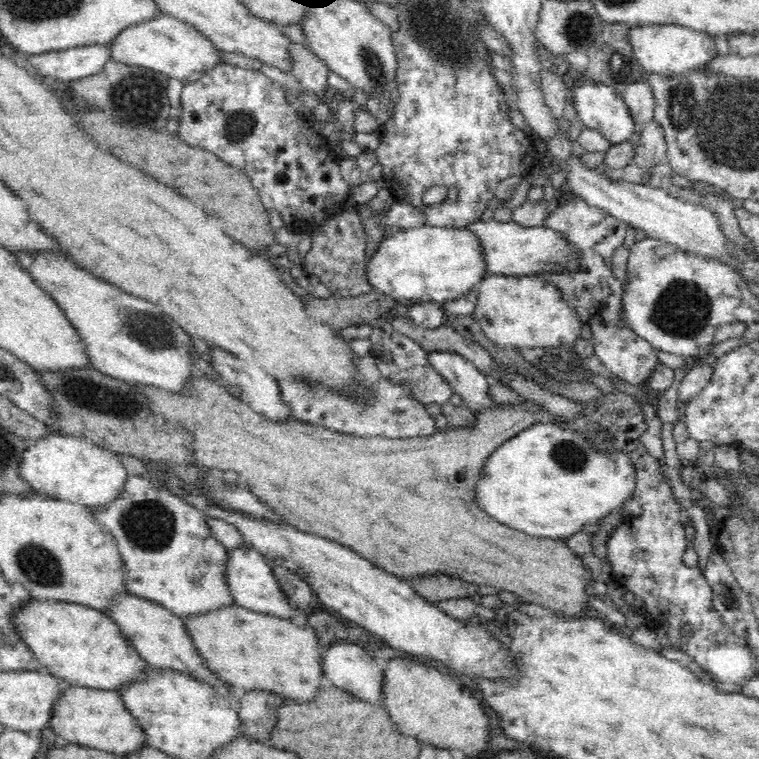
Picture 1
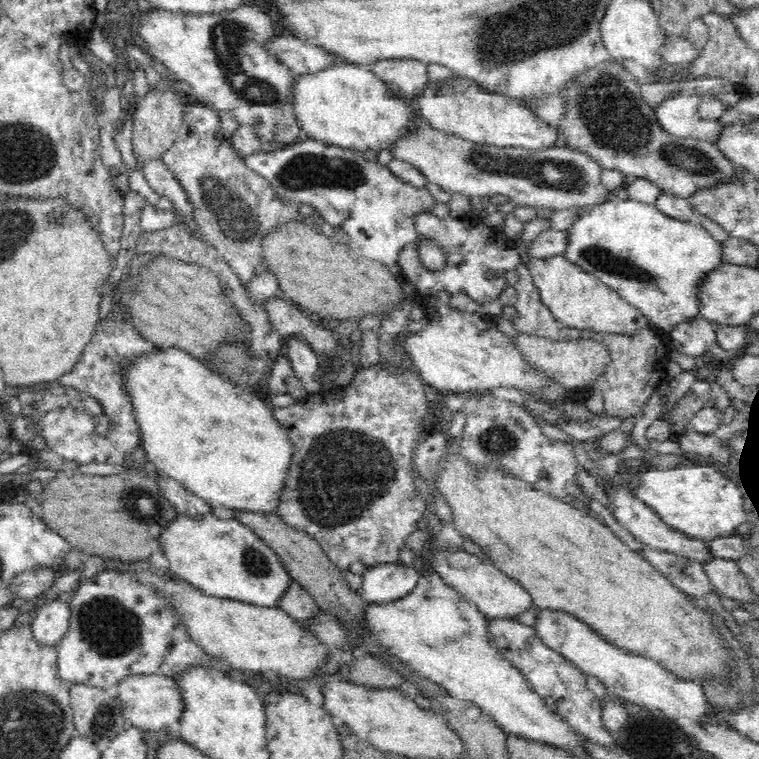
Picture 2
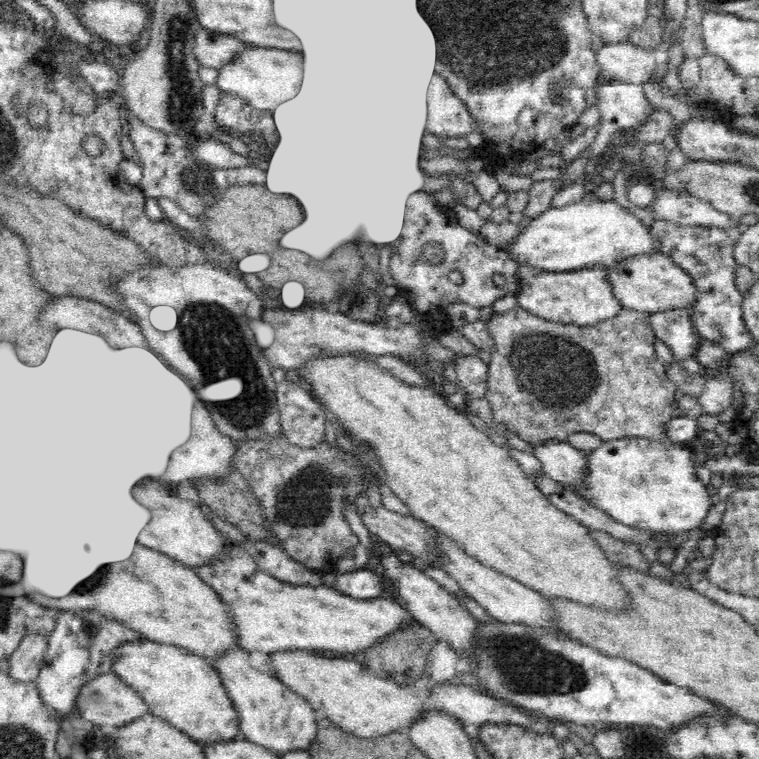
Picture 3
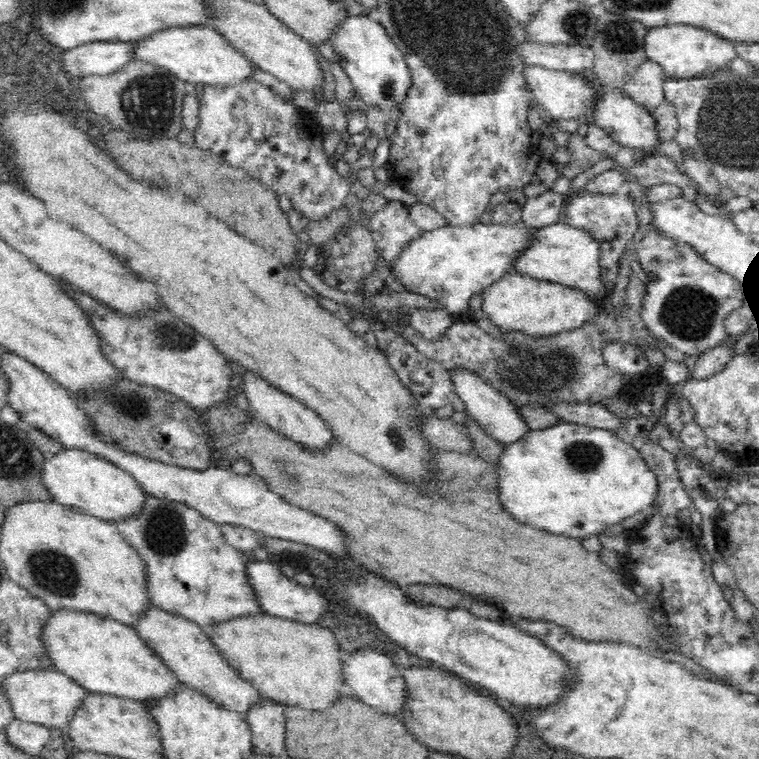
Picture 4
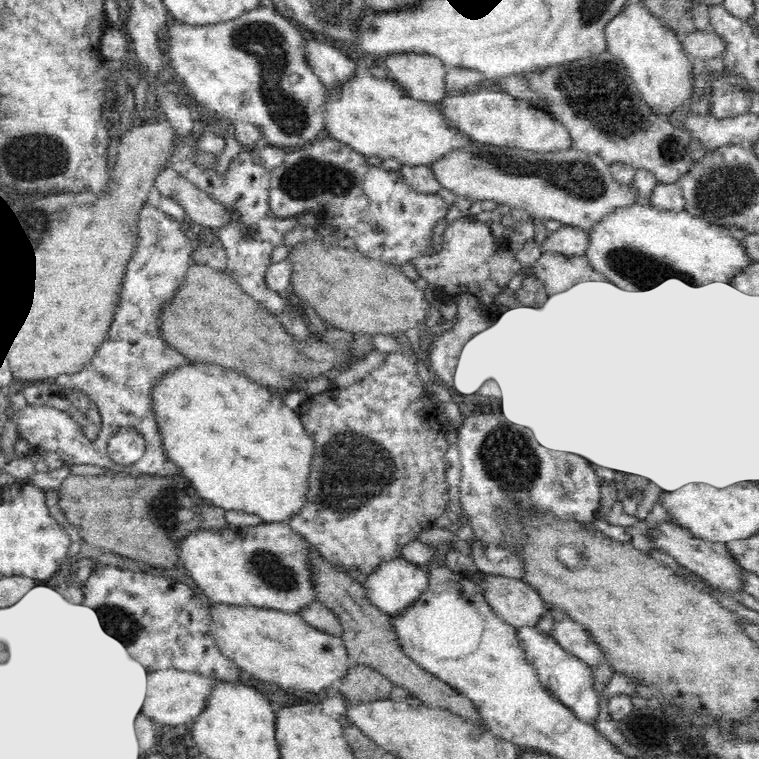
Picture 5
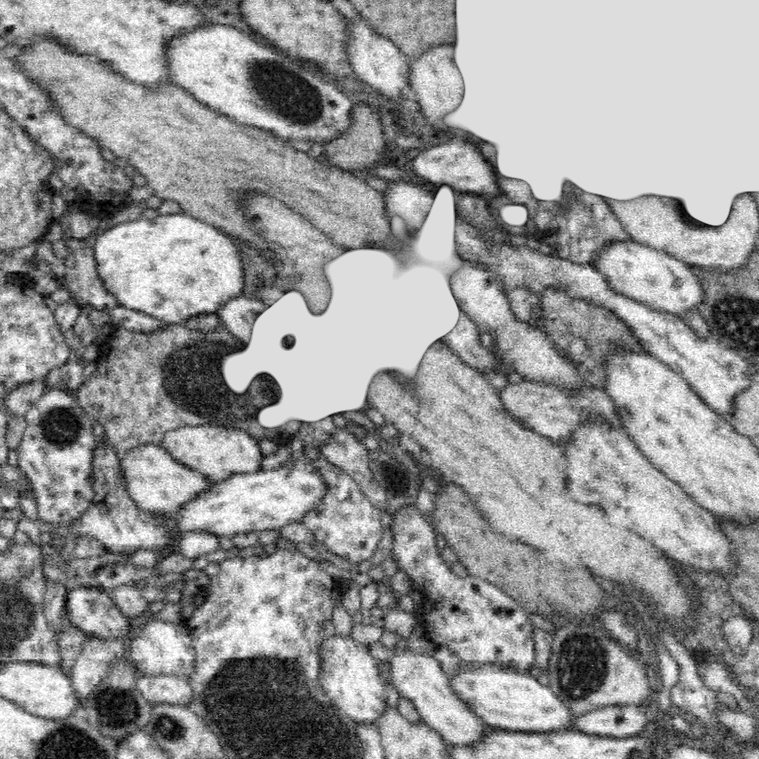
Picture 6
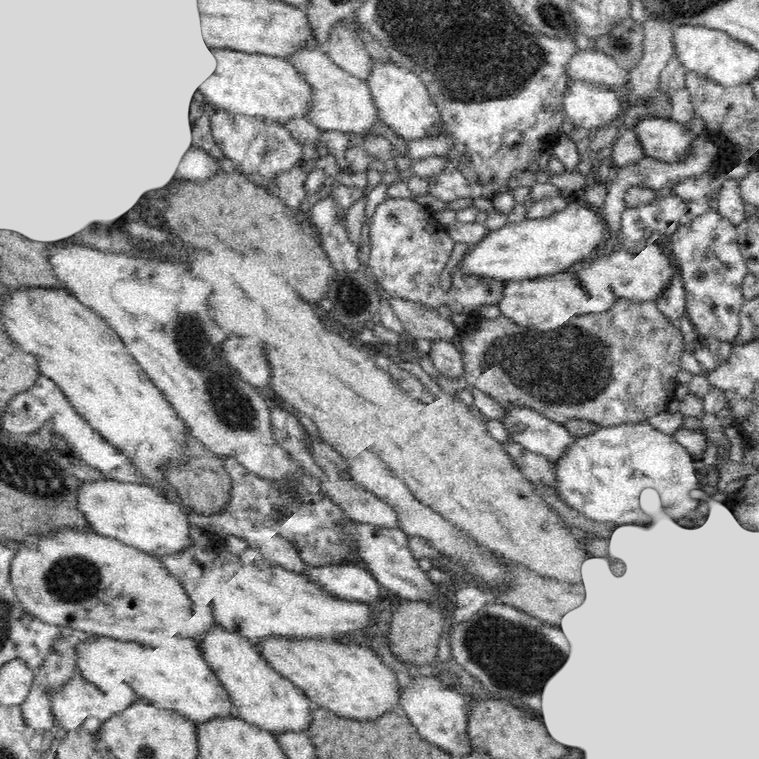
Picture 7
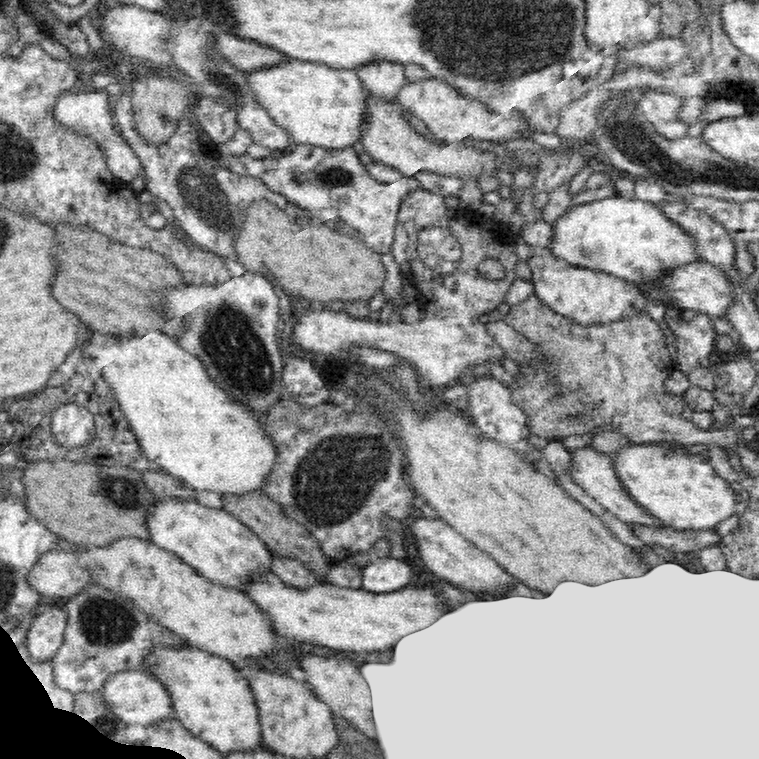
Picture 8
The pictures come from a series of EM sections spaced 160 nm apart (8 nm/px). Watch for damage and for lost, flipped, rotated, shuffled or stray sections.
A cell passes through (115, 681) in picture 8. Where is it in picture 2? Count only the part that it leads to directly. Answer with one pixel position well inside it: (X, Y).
(152, 702)

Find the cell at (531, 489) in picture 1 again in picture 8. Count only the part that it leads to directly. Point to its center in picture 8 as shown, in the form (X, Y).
(683, 492)

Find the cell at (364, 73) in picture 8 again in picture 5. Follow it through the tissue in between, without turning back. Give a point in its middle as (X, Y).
(421, 76)

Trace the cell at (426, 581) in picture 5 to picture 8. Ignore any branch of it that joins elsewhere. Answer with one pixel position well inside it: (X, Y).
(382, 576)

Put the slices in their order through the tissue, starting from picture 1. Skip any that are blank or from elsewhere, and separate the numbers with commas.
1, 4, 6, 7, 3, 8, 2, 5

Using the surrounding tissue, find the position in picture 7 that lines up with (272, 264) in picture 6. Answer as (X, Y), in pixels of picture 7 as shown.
(502, 481)

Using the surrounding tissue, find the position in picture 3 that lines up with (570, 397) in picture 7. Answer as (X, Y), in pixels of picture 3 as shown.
(562, 404)

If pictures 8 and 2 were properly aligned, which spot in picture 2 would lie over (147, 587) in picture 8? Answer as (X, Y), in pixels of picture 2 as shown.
(141, 591)

